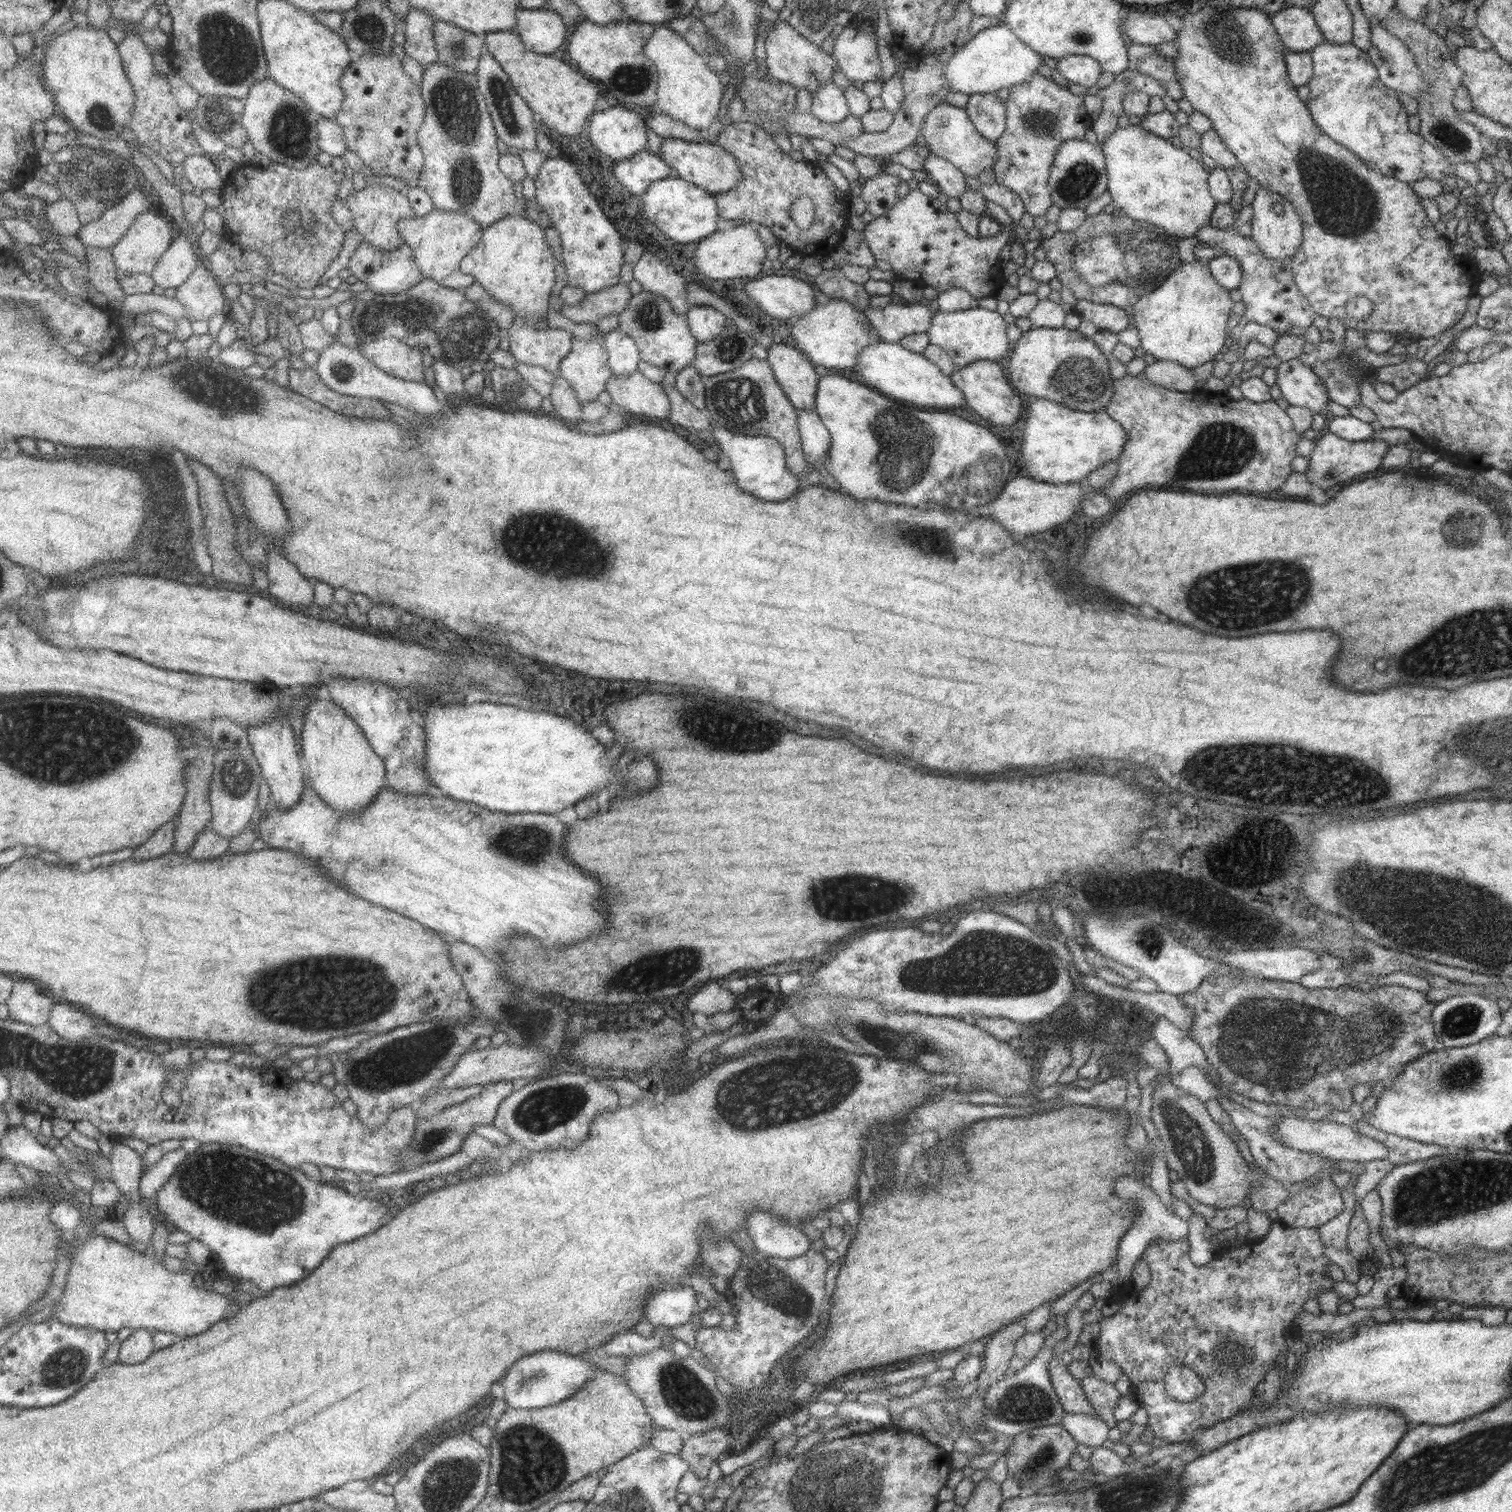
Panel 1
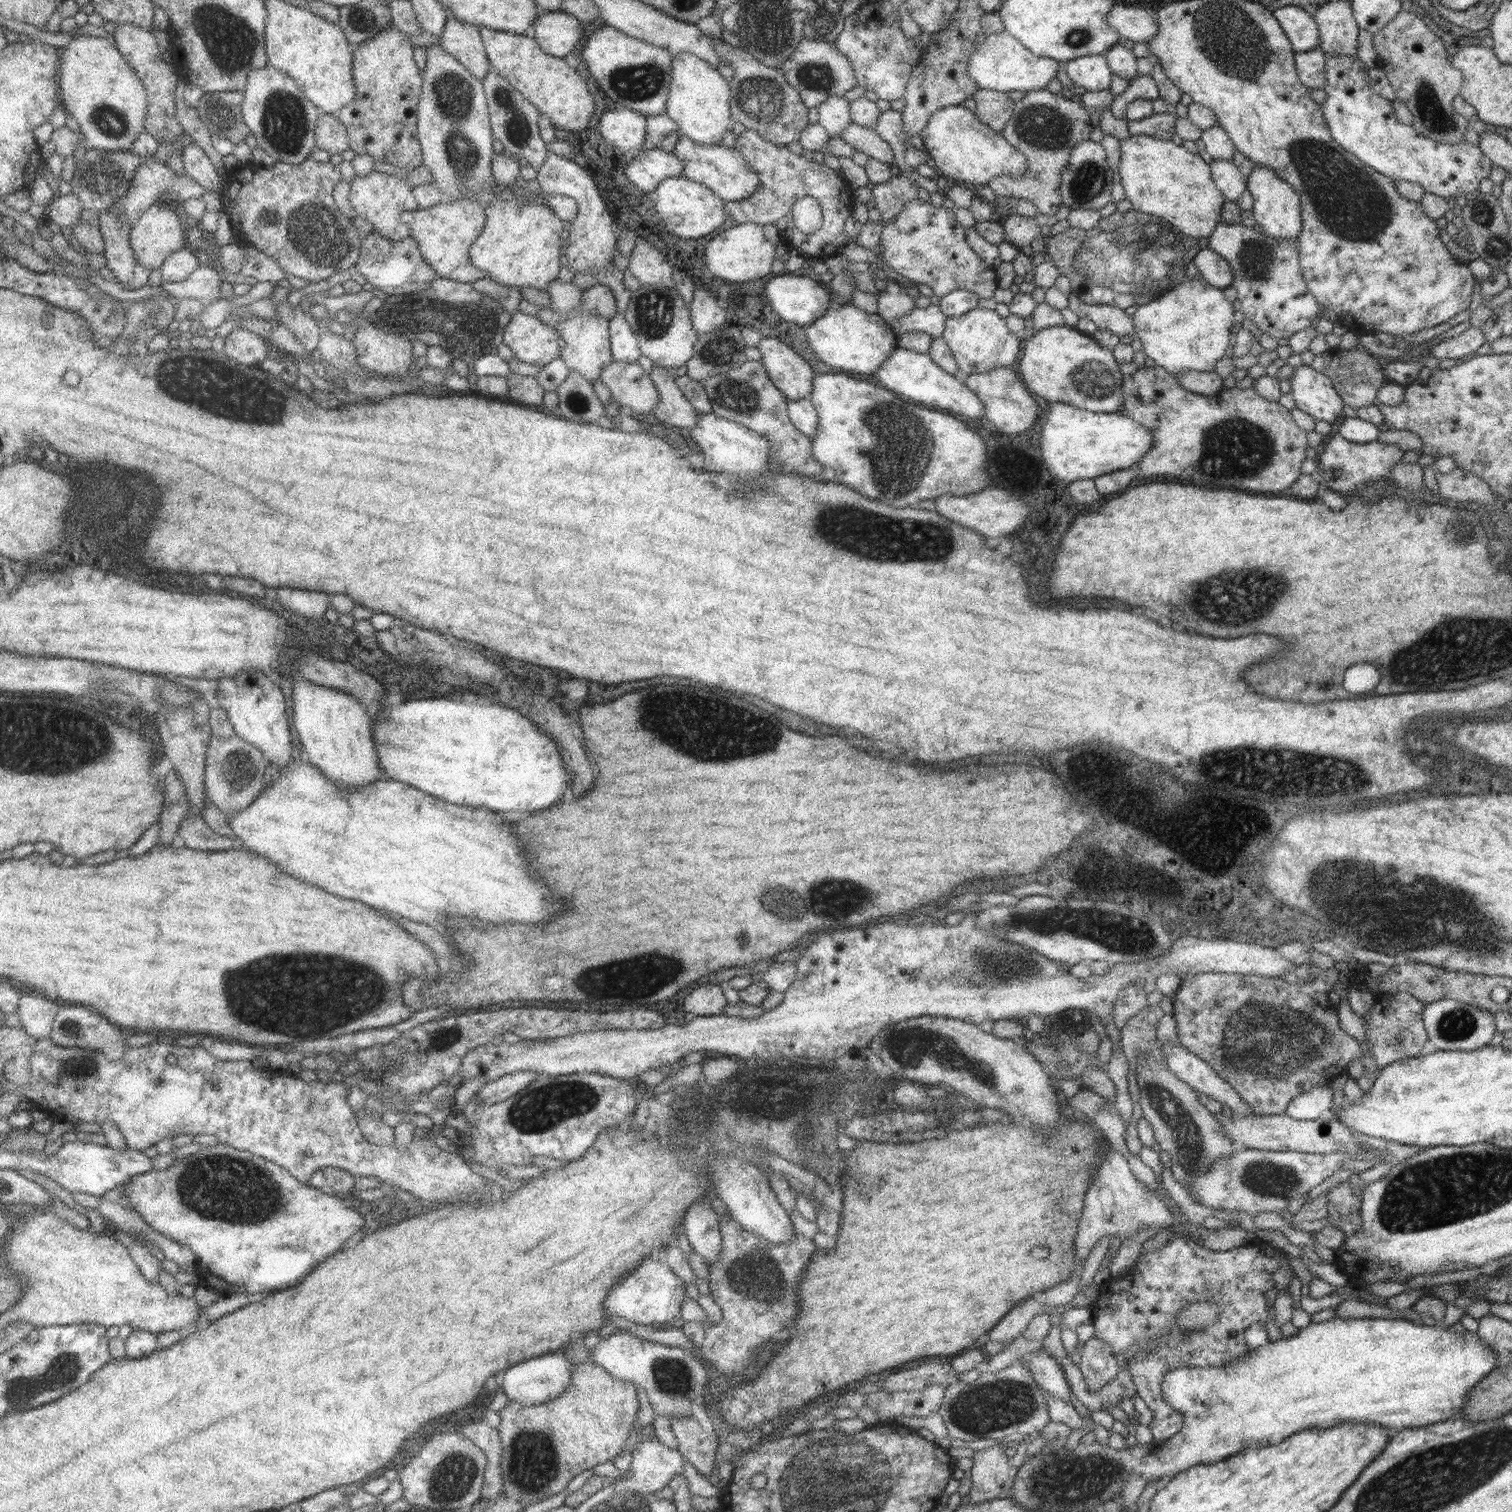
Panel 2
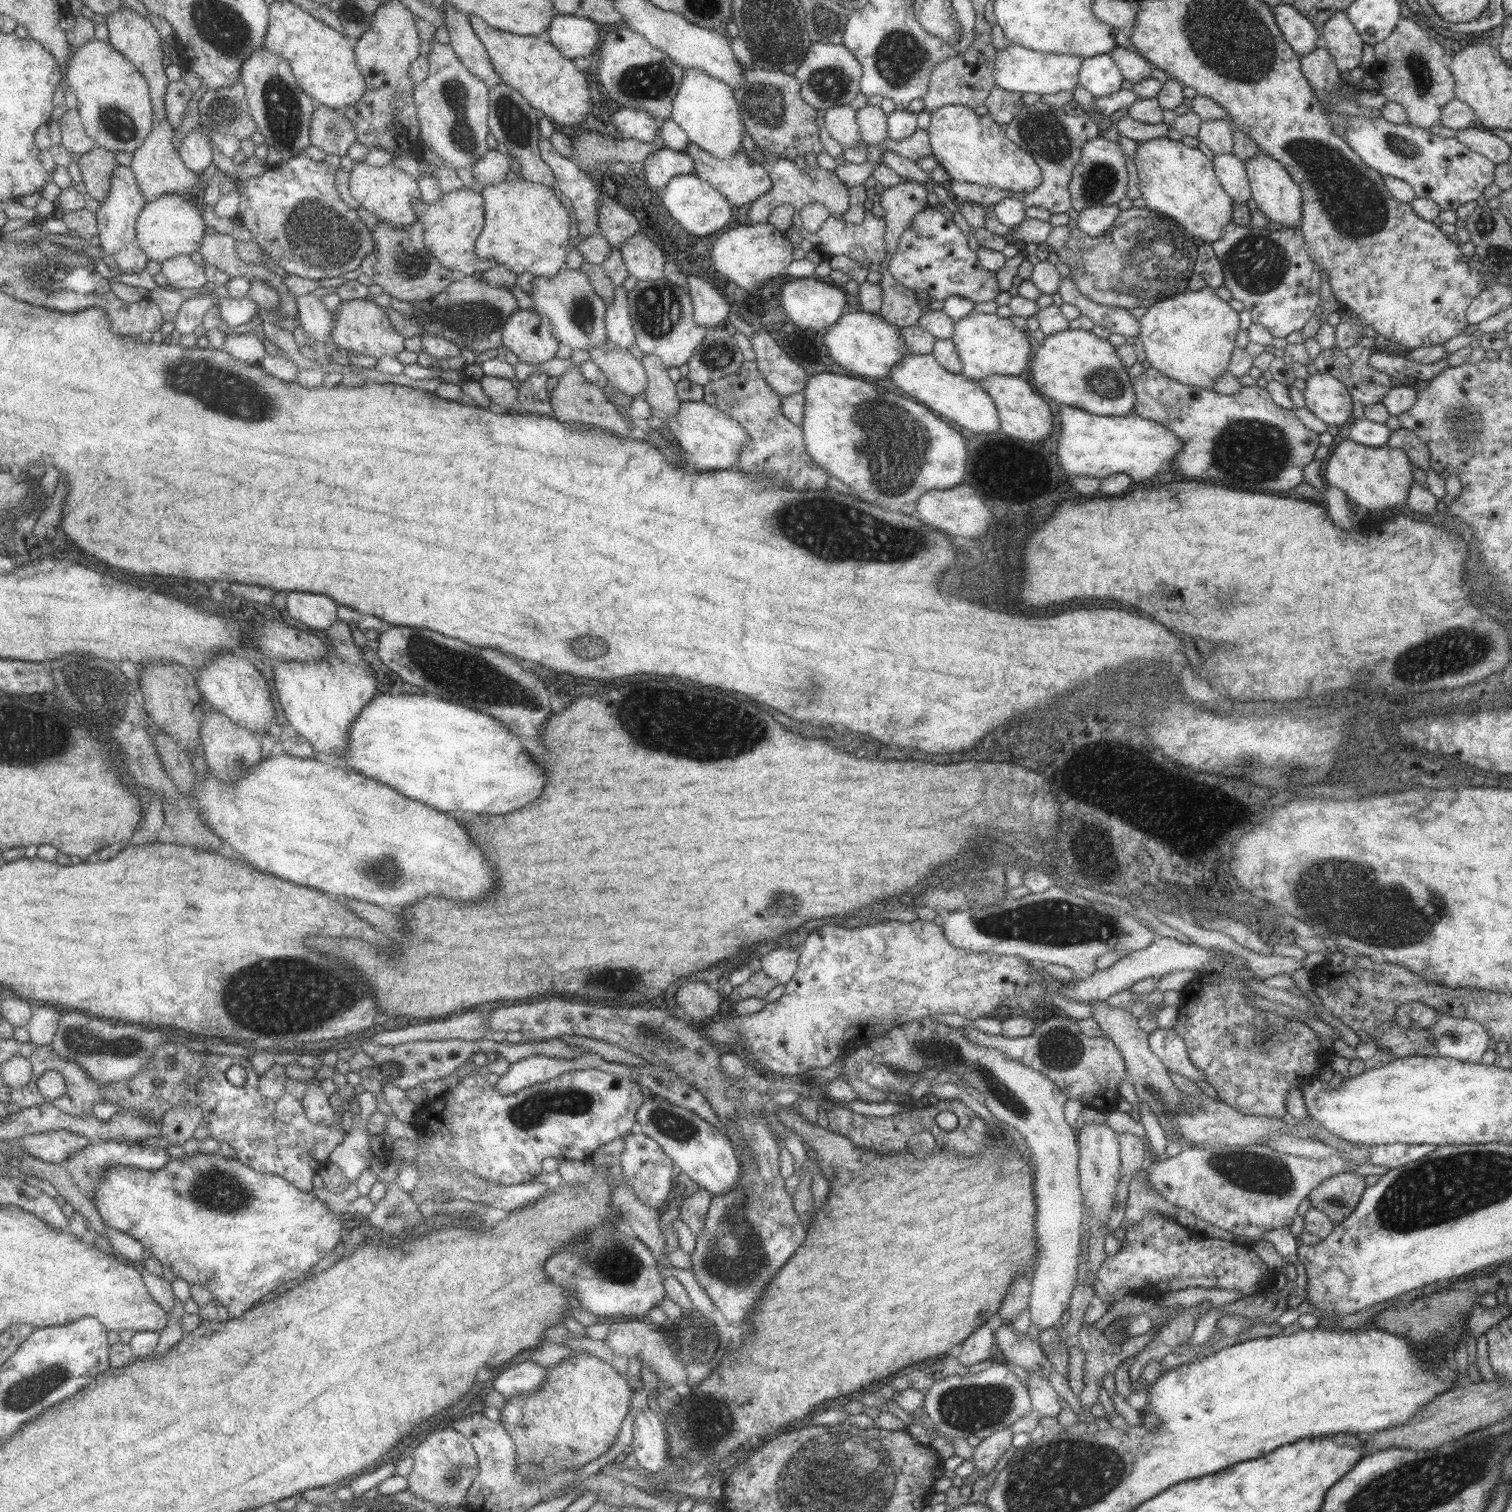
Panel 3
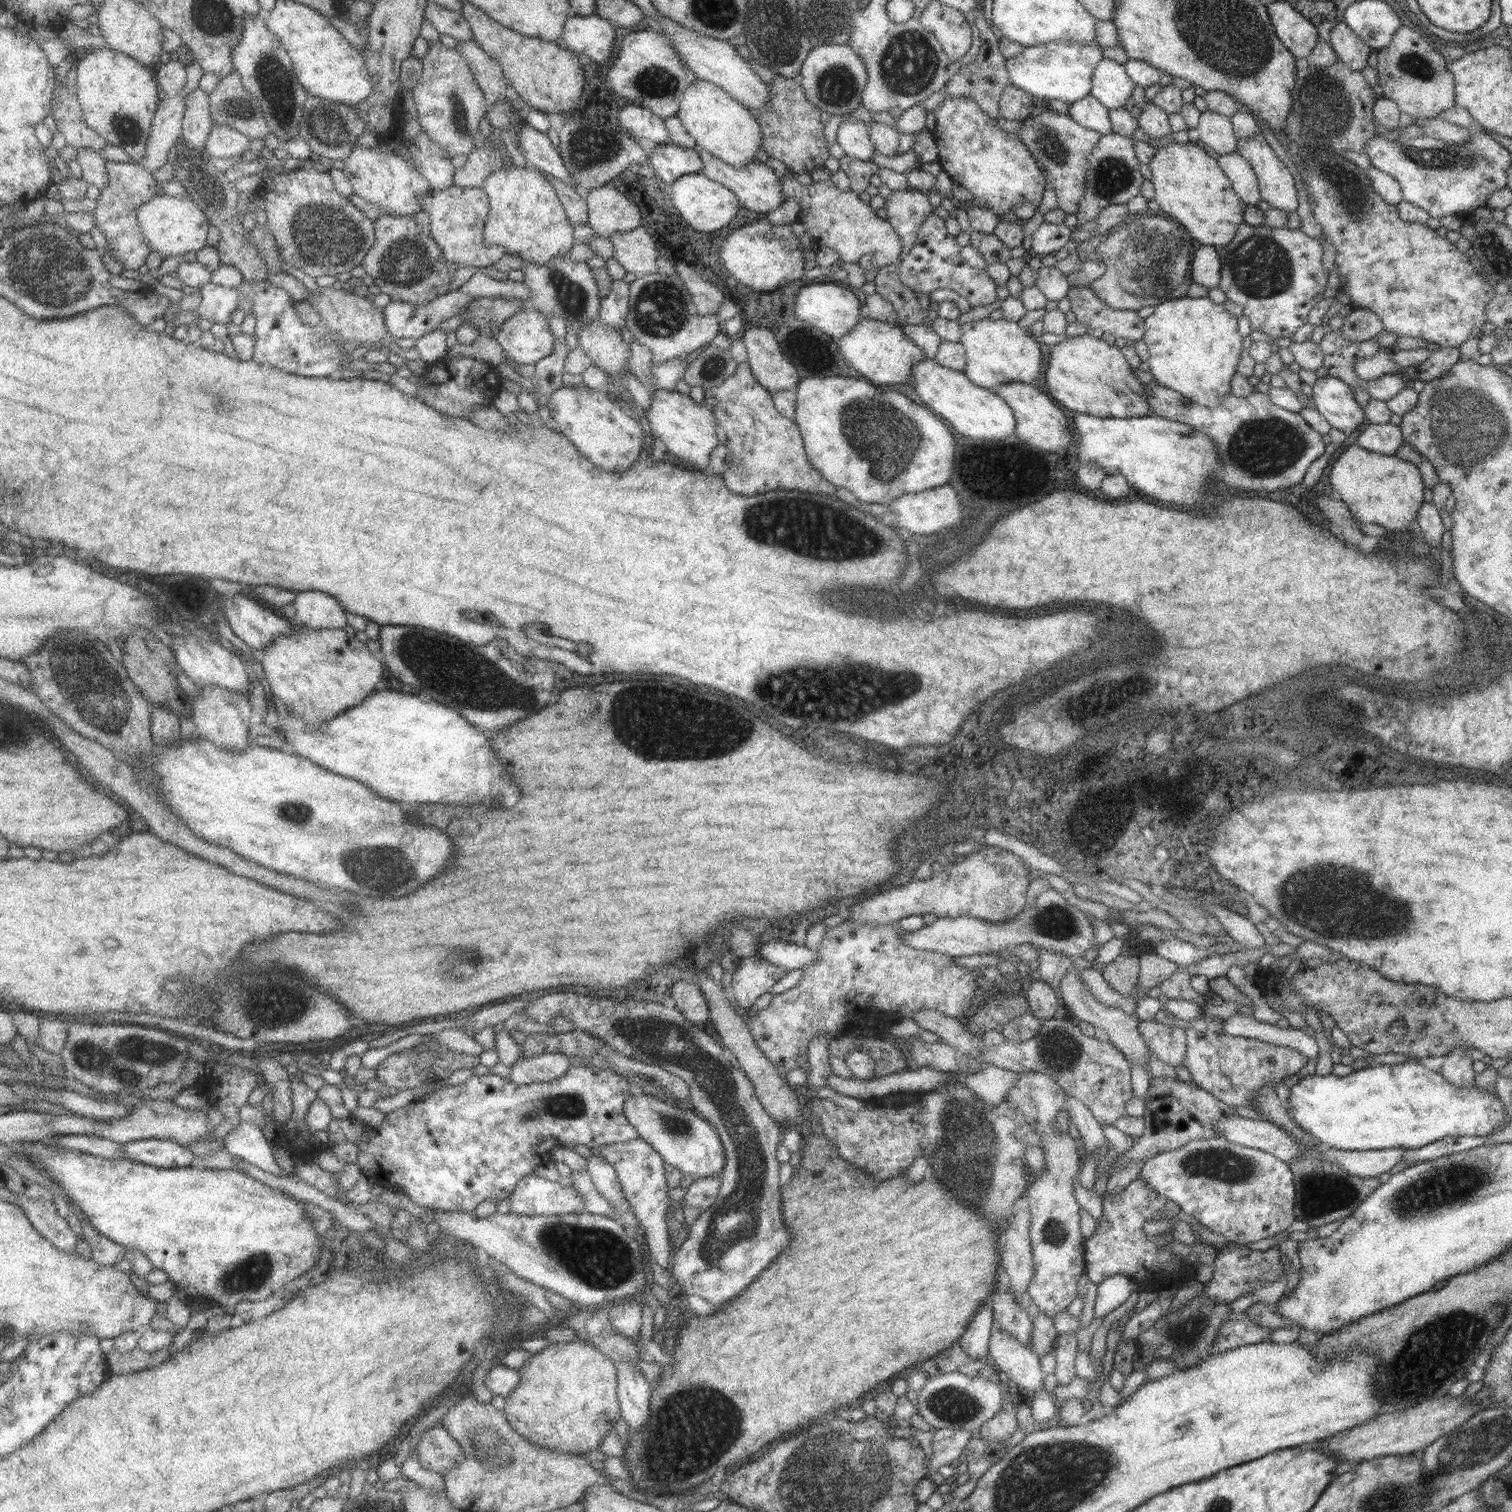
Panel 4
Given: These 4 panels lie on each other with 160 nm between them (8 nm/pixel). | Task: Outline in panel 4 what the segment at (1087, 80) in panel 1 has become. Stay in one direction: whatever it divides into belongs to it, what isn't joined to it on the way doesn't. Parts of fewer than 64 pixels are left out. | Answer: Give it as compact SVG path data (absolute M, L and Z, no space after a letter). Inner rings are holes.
M1103 58L1091 74L1090 95L1111 111L1127 102L1134 86L1121 64Z

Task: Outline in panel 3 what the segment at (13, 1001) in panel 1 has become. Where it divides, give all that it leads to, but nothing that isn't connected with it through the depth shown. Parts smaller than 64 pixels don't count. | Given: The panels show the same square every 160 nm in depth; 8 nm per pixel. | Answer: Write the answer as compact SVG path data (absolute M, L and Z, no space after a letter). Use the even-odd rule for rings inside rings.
M33 1003L33 1010L34 1015L27 1025L30 1042L37 1046L49 1046L57 1037L64 1011L46 1003Z

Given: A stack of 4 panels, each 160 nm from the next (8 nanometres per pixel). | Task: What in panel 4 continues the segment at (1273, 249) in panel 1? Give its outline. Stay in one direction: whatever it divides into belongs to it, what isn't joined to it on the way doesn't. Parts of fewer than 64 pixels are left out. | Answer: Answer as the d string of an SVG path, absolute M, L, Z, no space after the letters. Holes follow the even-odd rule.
M1255 134L1247 140L1236 140L1236 153L1251 165L1261 198L1279 210L1295 212L1297 191L1293 185L1293 176L1269 148L1264 136Z

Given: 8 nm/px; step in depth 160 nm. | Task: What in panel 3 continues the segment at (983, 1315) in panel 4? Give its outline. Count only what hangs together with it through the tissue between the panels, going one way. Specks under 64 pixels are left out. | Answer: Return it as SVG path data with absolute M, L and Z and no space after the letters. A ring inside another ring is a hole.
M983 1323L978 1326L962 1343L957 1358L959 1364L969 1367L988 1359L989 1348L993 1346L994 1333Z

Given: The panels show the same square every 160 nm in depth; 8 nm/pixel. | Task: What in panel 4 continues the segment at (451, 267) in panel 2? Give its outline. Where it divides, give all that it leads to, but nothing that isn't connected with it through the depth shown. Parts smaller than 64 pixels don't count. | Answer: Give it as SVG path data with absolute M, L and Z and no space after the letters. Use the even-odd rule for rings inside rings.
M454 184L447 190L431 190L422 196L422 200L424 210L432 218L433 236L444 250L445 258L451 262L485 268L495 266L508 253L504 246L486 243L484 232L492 212L492 202L484 187L463 188Z

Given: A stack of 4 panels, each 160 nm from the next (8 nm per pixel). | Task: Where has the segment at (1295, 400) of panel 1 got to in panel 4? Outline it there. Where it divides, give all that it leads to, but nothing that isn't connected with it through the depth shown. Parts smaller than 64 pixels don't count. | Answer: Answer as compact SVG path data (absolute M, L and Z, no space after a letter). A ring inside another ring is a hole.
M1325 375L1316 378L1311 388L1317 412L1345 435L1351 434L1366 419L1352 388L1341 379Z

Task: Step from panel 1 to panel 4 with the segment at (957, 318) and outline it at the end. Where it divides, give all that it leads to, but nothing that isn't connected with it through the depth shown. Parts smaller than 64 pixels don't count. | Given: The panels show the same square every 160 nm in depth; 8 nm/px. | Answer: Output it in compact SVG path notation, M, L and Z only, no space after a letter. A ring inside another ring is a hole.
M985 318L969 320L960 325L961 338L959 344L964 348L966 358L965 368L962 373L975 386L994 390L1006 382L1023 382L1033 384L1041 378L1041 348L1039 341L1028 331L1021 329L1016 322Z

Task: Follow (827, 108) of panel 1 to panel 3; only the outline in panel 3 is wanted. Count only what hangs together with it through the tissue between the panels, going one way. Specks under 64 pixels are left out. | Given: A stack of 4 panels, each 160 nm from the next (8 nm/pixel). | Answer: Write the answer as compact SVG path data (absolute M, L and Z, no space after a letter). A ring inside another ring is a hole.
M849 104L828 108L823 120L827 134L841 149L855 148L857 143L861 142L856 111Z

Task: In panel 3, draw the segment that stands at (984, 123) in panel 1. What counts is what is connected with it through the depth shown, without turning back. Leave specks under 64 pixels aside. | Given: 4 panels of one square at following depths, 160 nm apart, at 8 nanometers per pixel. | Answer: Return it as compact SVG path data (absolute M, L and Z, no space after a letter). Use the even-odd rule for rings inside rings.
M995 87L984 100L988 116L996 123L1006 125L1023 107L1021 93L1011 92Z

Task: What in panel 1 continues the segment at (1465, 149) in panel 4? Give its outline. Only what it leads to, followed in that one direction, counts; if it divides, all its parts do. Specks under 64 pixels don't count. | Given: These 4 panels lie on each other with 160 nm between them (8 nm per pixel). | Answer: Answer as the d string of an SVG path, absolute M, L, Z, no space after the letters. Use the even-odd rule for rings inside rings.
M1325 41L1309 53L1313 76L1305 85L1309 88L1305 105L1313 122L1327 137L1374 166L1381 174L1408 184L1431 179L1444 185L1447 174L1456 176L1460 184L1469 188L1479 182L1475 163L1447 162L1435 146L1426 142L1418 132L1408 129L1407 112L1397 99L1396 92L1380 82L1367 52L1358 50L1351 43L1333 45Z

